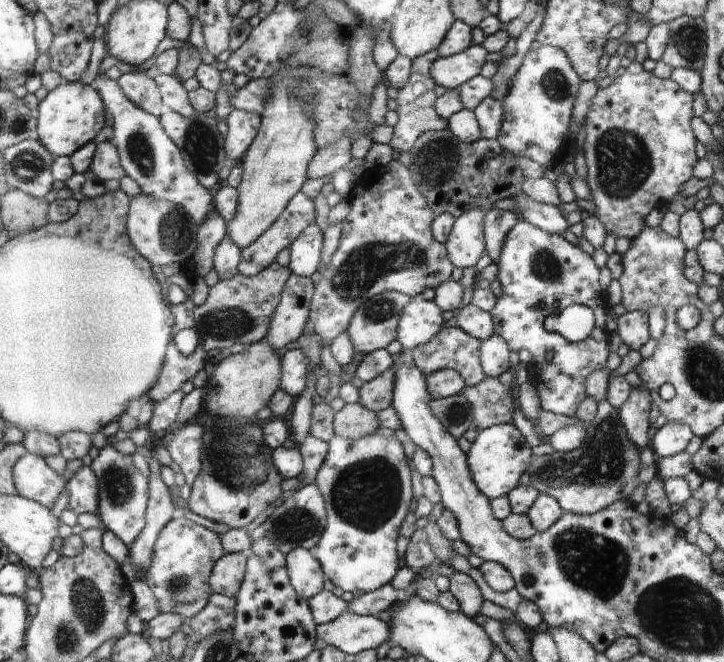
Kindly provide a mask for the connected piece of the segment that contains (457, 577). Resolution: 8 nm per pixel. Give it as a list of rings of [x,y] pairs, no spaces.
[[[457,571],[448,578],[449,592],[457,599],[461,613],[470,618],[479,615],[486,601],[484,594],[478,589],[477,582]]]

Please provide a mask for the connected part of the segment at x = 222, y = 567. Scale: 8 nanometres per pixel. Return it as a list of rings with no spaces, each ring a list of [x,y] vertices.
[[[227,553],[218,560],[211,584],[215,593],[235,597],[245,579],[248,558],[243,553]]]

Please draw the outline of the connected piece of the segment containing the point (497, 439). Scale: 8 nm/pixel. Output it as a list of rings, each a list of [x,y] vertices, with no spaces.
[[[513,423],[495,425],[483,431],[472,443],[468,454],[469,470],[477,488],[492,500],[508,496],[515,487],[519,486],[518,480],[530,464],[530,456],[532,456],[530,448]]]

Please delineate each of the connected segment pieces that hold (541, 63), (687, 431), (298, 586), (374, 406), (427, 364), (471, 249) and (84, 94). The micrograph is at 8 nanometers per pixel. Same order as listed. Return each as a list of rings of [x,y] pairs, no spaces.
[[[542,45],[538,50],[529,51],[501,102],[503,122],[496,139],[502,148],[514,156],[530,158],[544,170],[550,168],[563,150],[562,142],[567,138],[574,96],[580,82],[583,81],[561,49]]]
[[[668,421],[654,436],[651,449],[656,458],[669,458],[686,450],[693,438],[692,430],[679,421]]]
[[[294,547],[284,556],[289,580],[298,594],[308,600],[324,589],[325,575],[312,551]]]
[[[394,361],[393,366],[376,379],[364,383],[359,389],[359,404],[373,412],[380,413],[392,405],[397,369],[399,365]]]
[[[459,327],[442,328],[437,336],[425,344],[415,347],[413,354],[413,364],[421,370],[425,376],[430,376],[442,369],[454,370],[464,380],[465,386],[474,387],[487,378],[481,368],[481,342],[476,337],[469,336]]]
[[[474,209],[455,218],[445,245],[454,267],[476,266],[484,250],[487,250],[484,248],[485,228],[482,228],[482,216],[486,216],[486,212],[488,210]]]
[[[75,81],[62,84],[57,90],[50,91],[39,108],[39,128],[36,135],[54,154],[54,157],[70,156],[83,147],[97,141],[106,127],[107,107],[101,93],[94,84]]]

